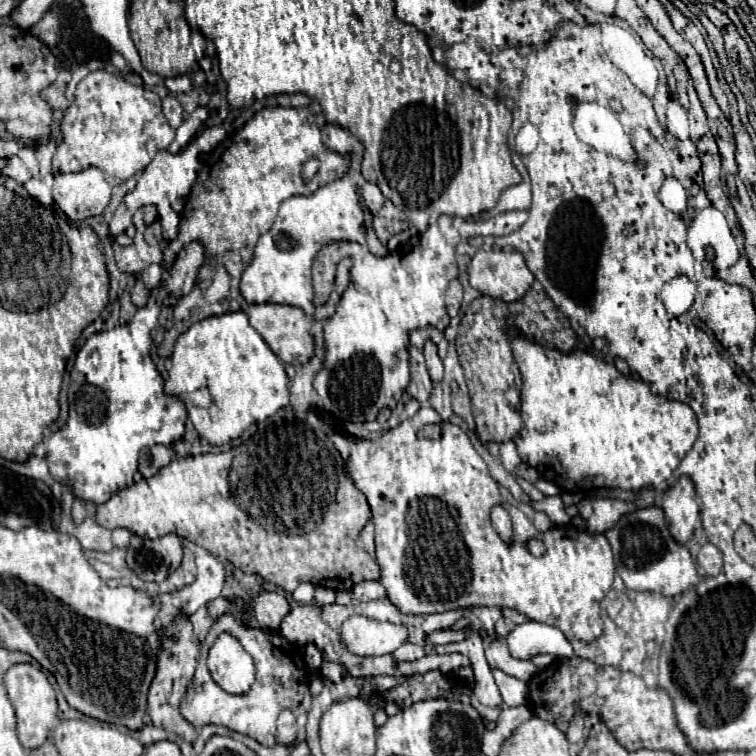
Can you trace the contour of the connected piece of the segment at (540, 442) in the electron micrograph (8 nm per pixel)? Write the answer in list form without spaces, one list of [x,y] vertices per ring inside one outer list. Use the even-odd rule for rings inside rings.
[[[515,337],[513,339],[513,353],[515,353],[515,359],[517,359],[521,375],[523,375],[523,389],[521,389],[523,431],[519,431],[519,435],[513,441],[517,445],[517,451],[519,451],[519,457],[523,459],[523,463],[535,467],[543,479],[553,481],[555,485],[559,485],[565,491],[585,491],[585,485],[589,485],[589,487],[619,487],[619,489],[627,489],[627,491],[639,491],[639,489],[663,491],[669,487],[669,479],[671,479],[673,471],[677,469],[677,465],[681,463],[681,459],[685,457],[685,453],[693,447],[693,443],[697,439],[697,419],[695,419],[695,413],[691,411],[691,407],[687,407],[685,403],[679,403],[679,401],[669,401],[659,395],[653,395],[645,381],[625,377],[615,369],[615,365],[595,359],[593,355],[583,353],[583,351],[573,351],[573,353],[565,355],[555,349],[541,347],[537,343],[529,343],[523,337]]]

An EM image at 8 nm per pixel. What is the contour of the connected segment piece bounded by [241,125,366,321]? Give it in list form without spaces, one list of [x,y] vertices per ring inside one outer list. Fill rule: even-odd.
[[[325,125],[321,129],[323,145],[329,151],[335,151],[343,157],[351,159],[351,165],[347,173],[341,179],[335,179],[323,187],[319,187],[315,193],[303,197],[295,195],[281,203],[277,219],[273,227],[259,237],[253,261],[247,265],[241,277],[241,295],[247,303],[283,303],[291,307],[303,309],[309,317],[323,321],[335,313],[335,307],[341,299],[341,293],[349,285],[349,269],[353,263],[339,263],[335,285],[329,295],[329,301],[321,307],[313,305],[313,287],[311,287],[311,263],[317,251],[327,245],[329,241],[347,241],[364,244],[366,242],[365,227],[363,227],[363,213],[359,209],[357,201],[357,187],[363,181],[361,175],[361,159],[363,159],[363,147],[361,143],[351,135],[351,131],[339,127],[339,125]]]

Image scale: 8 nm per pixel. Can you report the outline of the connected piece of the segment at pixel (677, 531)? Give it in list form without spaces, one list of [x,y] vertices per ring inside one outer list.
[[[685,475],[679,477],[677,483],[667,491],[667,499],[663,501],[661,509],[665,513],[665,519],[667,519],[667,525],[669,525],[673,539],[677,543],[687,543],[693,537],[693,527],[695,527],[695,521],[699,519],[699,505],[697,505],[697,493],[695,493],[693,481]]]

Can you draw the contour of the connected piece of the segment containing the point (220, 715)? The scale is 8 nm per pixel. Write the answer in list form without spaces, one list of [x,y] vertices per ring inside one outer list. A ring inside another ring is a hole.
[[[225,613],[219,617],[213,627],[209,629],[207,637],[201,643],[201,657],[195,669],[195,677],[187,687],[187,693],[181,703],[181,715],[193,725],[193,727],[203,727],[203,725],[225,725],[237,733],[249,735],[263,743],[265,747],[275,745],[275,721],[277,715],[283,709],[295,709],[309,683],[309,671],[305,667],[303,655],[299,655],[289,641],[285,641],[277,631],[265,631],[257,627],[243,627],[231,613]],[[219,633],[229,633],[239,643],[245,647],[247,653],[251,653],[255,667],[257,667],[257,683],[251,687],[249,693],[245,695],[229,695],[217,687],[217,683],[211,679],[205,659],[207,651],[213,645],[213,641],[219,637]]]

